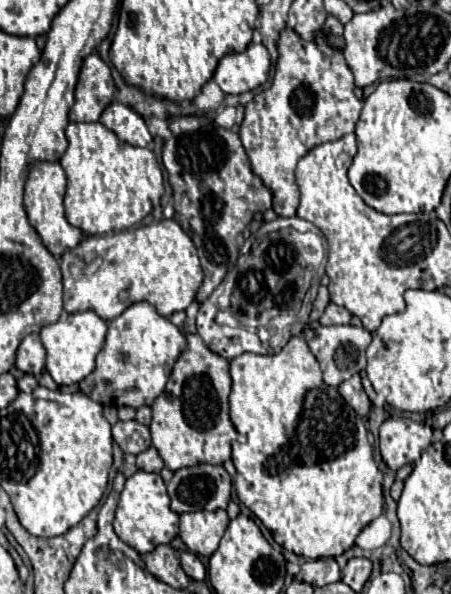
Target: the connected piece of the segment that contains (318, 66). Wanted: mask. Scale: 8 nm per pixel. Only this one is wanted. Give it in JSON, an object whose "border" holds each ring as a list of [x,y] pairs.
{"border":[[[286,28],[278,40],[278,52],[280,52],[280,58],[276,64],[272,86],[256,94],[254,100],[246,104],[246,116],[240,126],[240,140],[250,158],[252,172],[272,192],[272,210],[278,216],[296,216],[300,190],[294,178],[294,170],[298,160],[318,144],[332,142],[346,134],[352,134],[360,118],[362,100],[358,100],[354,94],[354,76],[344,60],[344,54],[340,50],[330,48],[324,34],[318,34],[314,40],[306,42],[294,30]]]}

